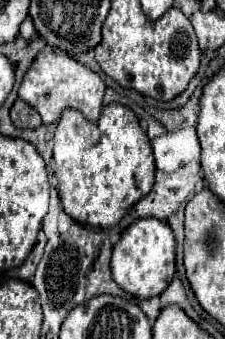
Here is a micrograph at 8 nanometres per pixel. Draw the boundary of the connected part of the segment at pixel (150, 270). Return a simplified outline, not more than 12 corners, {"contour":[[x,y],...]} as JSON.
{"contour":[[157,218],[113,246],[111,274],[139,300],[175,276],[175,238]]}

